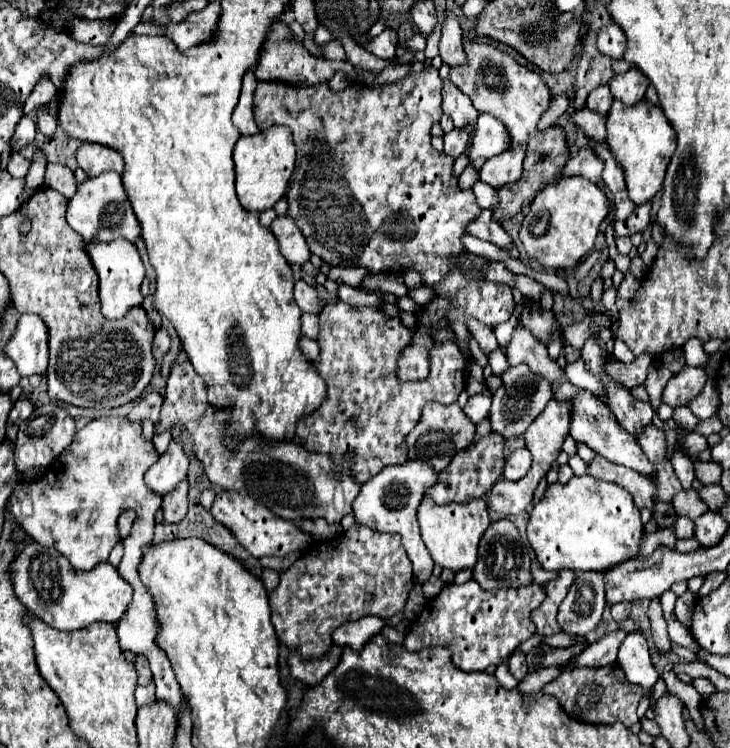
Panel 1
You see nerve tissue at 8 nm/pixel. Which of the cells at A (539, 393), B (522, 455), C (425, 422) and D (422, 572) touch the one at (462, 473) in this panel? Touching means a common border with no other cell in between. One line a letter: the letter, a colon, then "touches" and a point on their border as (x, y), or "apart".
A: touches (499, 433)
B: touches (503, 468)
C: touches (454, 455)
D: touches (430, 485)

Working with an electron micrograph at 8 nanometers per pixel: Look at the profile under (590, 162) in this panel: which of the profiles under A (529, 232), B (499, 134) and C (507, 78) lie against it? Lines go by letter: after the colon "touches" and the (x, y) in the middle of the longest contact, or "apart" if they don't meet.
A: touches (581, 176)
B: apart
C: touches (564, 165)

